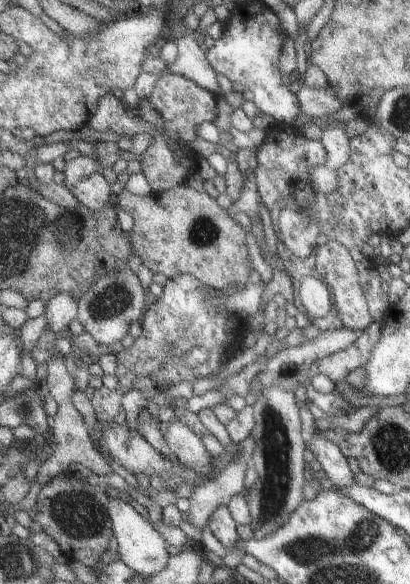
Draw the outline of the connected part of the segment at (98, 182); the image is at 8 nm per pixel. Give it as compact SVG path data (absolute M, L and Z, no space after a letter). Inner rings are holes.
M93 173L76 185L72 185L70 192L80 206L98 211L109 205L110 185L102 173Z

